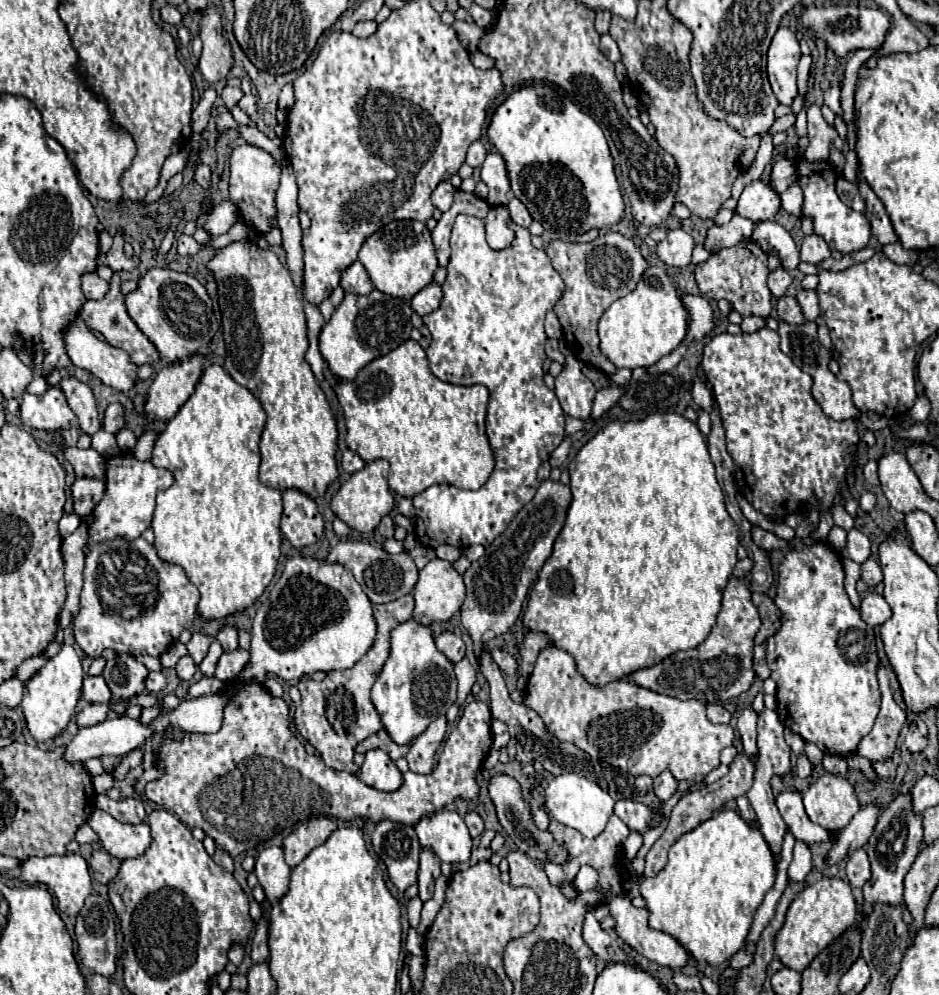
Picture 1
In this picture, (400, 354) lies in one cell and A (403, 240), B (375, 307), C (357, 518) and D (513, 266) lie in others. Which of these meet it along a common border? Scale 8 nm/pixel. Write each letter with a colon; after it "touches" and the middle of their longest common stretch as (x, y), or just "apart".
A: apart
B: touches (371, 361)
C: touches (388, 474)
D: touches (484, 425)

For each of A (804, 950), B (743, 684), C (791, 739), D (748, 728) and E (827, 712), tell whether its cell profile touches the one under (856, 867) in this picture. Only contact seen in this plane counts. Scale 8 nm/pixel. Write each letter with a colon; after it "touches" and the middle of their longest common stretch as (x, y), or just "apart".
A: touches (850, 884)
B: apart
C: apart
D: apart
E: apart

